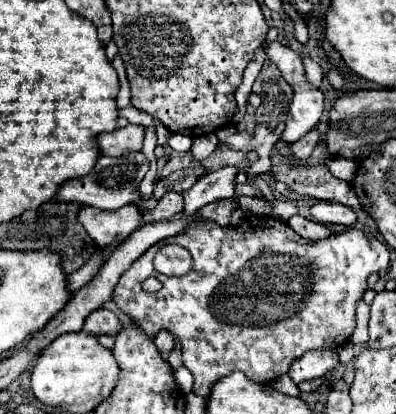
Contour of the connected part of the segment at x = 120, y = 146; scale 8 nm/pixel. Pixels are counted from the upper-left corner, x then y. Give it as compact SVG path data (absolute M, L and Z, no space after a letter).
M134 124L98 136L98 144L104 156L124 156L130 152L138 152L142 150L142 142L144 142L144 126Z

